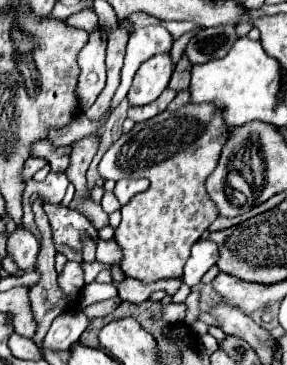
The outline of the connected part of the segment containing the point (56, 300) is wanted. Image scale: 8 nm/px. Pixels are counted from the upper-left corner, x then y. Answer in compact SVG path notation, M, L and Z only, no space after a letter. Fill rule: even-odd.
M42 198L34 200L32 210L34 210L34 220L40 232L40 252L38 252L36 268L34 268L40 274L40 280L30 290L30 304L32 304L34 318L38 322L38 332L34 336L34 342L40 346L40 338L44 338L52 320L66 310L66 298L56 284L56 270L54 270L56 248L52 242L52 228L50 228L48 216L42 210Z

